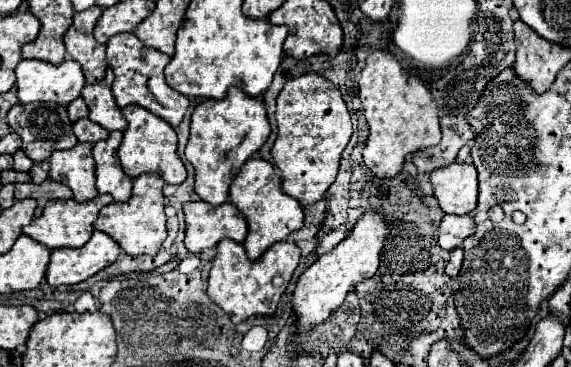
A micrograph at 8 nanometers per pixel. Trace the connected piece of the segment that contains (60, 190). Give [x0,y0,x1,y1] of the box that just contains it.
[16,178,72,216]

